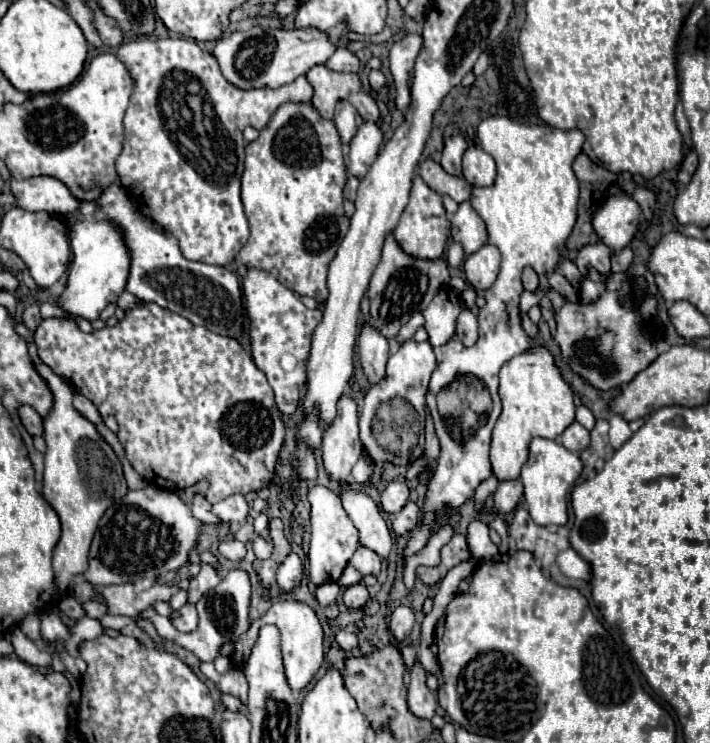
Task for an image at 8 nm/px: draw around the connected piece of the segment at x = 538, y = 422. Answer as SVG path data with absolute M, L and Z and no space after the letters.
M534 346L526 354L514 356L500 370L498 394L502 400L502 414L492 430L490 462L498 480L514 480L528 458L528 444L534 436L556 438L574 422L574 402L568 382L562 378L554 356L546 346Z

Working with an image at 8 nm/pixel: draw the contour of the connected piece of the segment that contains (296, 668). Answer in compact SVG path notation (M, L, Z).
M278 600L270 606L270 610L266 612L266 616L262 616L260 620L252 622L250 624L250 630L246 634L242 634L242 638L238 640L236 648L234 648L234 662L236 664L242 664L246 662L246 658L250 656L250 650L258 638L258 630L260 626L264 624L276 624L280 628L280 634L282 634L282 656L284 656L284 668L286 668L286 678L288 678L288 684L292 690L302 690L312 678L314 674L318 672L322 660L324 660L324 632L322 632L322 626L320 626L320 620L316 616L316 612L300 602L300 600Z

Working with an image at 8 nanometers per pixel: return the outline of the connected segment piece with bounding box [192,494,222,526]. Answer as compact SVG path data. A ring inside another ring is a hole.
M202 494L194 496L194 502L192 502L194 518L198 518L204 526L218 526L218 524L222 524L222 520L218 520L214 514L210 514L211 509L212 505Z

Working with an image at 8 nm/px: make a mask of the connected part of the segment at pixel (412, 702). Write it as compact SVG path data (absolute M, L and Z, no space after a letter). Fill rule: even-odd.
M414 660L410 670L410 686L408 686L408 708L418 718L432 718L436 714L436 696L426 686L426 670L422 664Z

